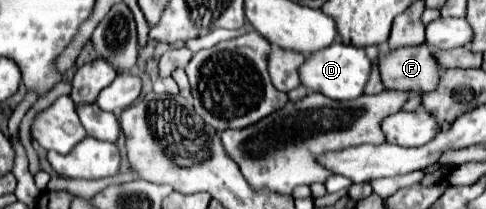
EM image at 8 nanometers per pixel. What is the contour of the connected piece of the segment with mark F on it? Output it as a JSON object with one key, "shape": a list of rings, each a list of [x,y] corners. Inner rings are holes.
{"shape":[[[428,44],[408,48],[380,48],[378,70],[384,88],[388,90],[416,90],[430,92],[440,80],[442,68],[434,60]]]}

